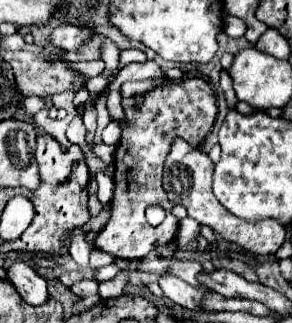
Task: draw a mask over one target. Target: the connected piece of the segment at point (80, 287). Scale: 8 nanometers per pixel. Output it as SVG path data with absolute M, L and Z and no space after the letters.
M79 280L71 286L71 290L77 294L77 296L99 296L99 282L97 280Z

